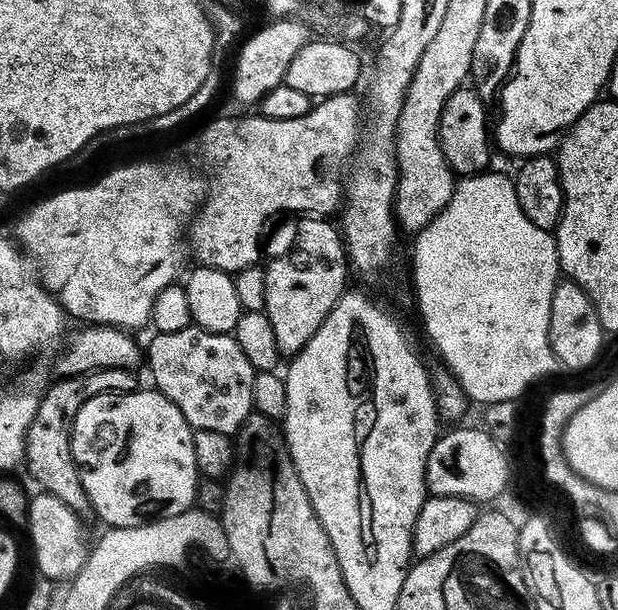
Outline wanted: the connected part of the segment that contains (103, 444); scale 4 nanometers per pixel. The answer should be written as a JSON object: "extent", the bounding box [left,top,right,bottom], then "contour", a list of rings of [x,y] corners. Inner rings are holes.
{"extent":[70,390,200,529],"contour":[[[135,390],[132,392],[99,392],[96,396],[90,396],[80,406],[76,414],[74,423],[70,425],[70,453],[74,459],[74,465],[78,468],[78,477],[82,483],[81,488],[86,495],[86,503],[89,511],[94,511],[100,519],[103,520],[107,529],[116,527],[142,527],[150,521],[159,520],[163,516],[178,515],[181,512],[193,509],[198,495],[198,486],[200,483],[200,473],[198,463],[196,462],[196,452],[194,450],[195,429],[191,428],[190,423],[180,414],[180,410],[164,394],[156,390],[142,392]]]}

